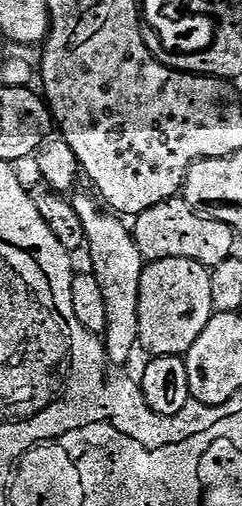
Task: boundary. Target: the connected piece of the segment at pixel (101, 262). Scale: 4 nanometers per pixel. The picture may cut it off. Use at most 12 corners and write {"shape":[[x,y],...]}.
{"shape":[[73,204],[105,299],[108,364],[139,341],[145,260],[122,218]]}

